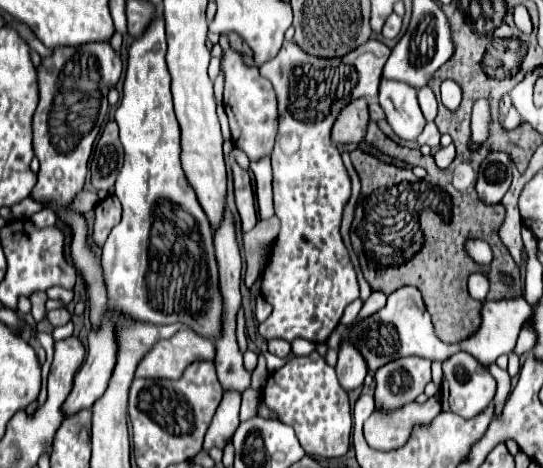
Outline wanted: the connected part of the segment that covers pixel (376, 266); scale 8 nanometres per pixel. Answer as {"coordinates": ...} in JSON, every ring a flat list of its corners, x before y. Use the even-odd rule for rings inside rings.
{"coordinates":[[373,121,369,125,365,141,375,145,385,155,401,159,401,161,405,161,409,165,421,165,427,171,424,181,439,187,441,191,447,193,445,199,441,197,439,201,451,201,451,211,431,211,431,205,425,205,425,203,431,203,429,201,431,195,417,193,419,189,415,189,415,185,419,187,419,181,416,183,416,176,413,175,411,169,403,169,393,165,393,163,385,163,385,161,373,157,371,153,365,153,363,149,351,151,351,161,353,161,353,165,355,165,355,169,357,169,359,177,361,177,361,197,357,201,355,221,351,225,351,243,353,243,355,253,359,255,365,279,369,281,369,285,375,291,381,289,387,295,393,293,395,289,403,287,403,285,417,287,423,293,423,301,425,301,425,305,427,305,427,309,431,313,437,337,441,341,445,341,445,343,459,343,459,341,469,339,481,327,481,309,483,309,483,303,475,301,467,291,467,279,469,279,471,273,485,271,489,275,491,289,489,289,487,301,507,299,509,291,513,291,513,289,507,289,503,285,501,273,511,273,513,279,515,279,515,287,523,289,519,269,517,269,513,257,509,255,509,251,505,251,505,245,499,241,499,235,497,235,497,231,501,227,501,221,505,217,505,211,495,211,493,205,481,203,481,199,475,195,474,188,469,188,467,191,455,191,453,185,451,185,451,179,447,179,447,183,441,187,437,183,437,176,440,173,438,170,440,169,438,169,431,155,425,157,425,155,419,153,419,149,407,149,407,147,397,145],[401,181,409,182,405,187,407,195,397,193,397,185],[399,197,407,197,407,199,399,199],[403,201,415,201,415,203,411,203,413,205,411,209,415,209,413,221,417,221,417,225,421,227,423,237,425,237,423,247,411,259,409,259,407,249,391,249,393,243,387,243,389,249,383,249,385,247,385,241,383,241,385,239,385,227,391,227,395,223,395,219,397,219,397,217,389,217,393,221,387,221,385,211,397,209,397,205,401,209,401,205,407,205],[381,203,387,203,387,205,381,205],[469,239,485,239,491,245,493,261,489,265,479,265,479,263,475,263,473,259,467,257,465,243]]}

